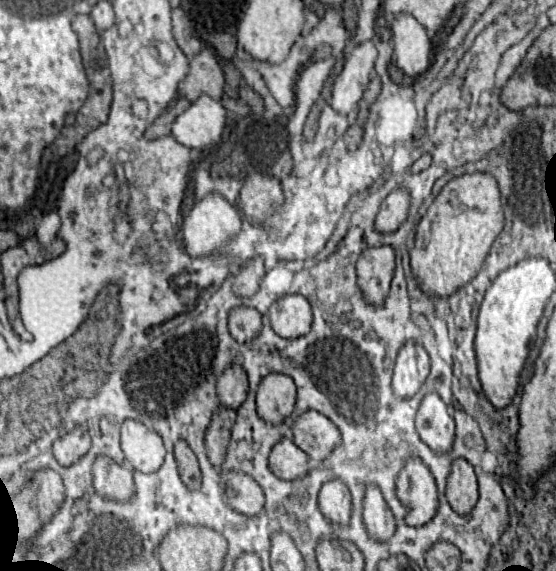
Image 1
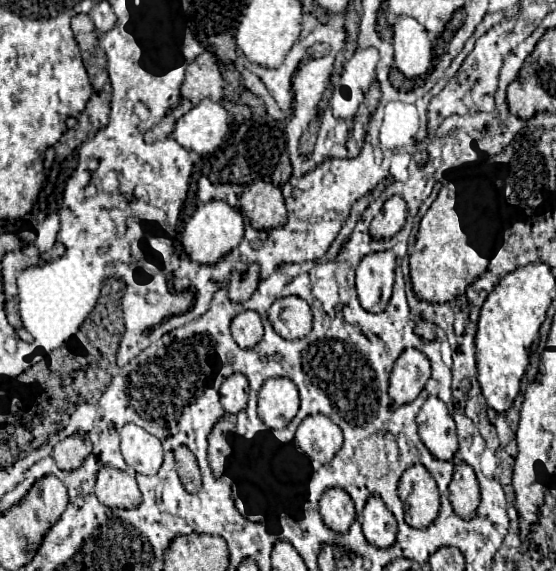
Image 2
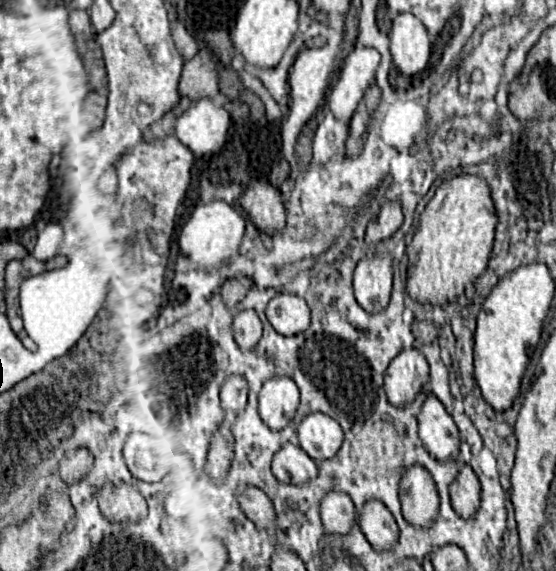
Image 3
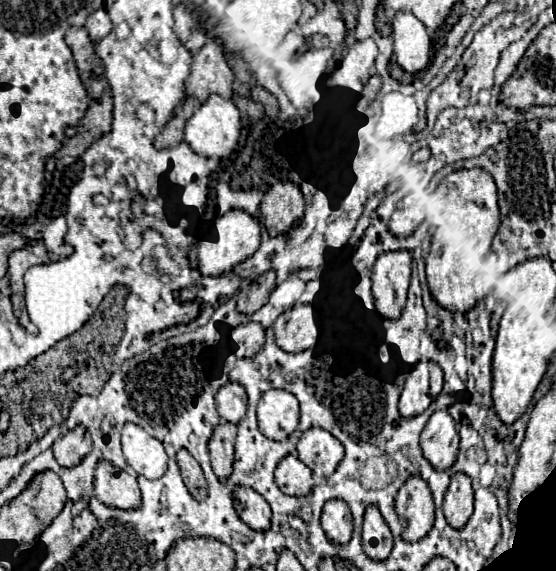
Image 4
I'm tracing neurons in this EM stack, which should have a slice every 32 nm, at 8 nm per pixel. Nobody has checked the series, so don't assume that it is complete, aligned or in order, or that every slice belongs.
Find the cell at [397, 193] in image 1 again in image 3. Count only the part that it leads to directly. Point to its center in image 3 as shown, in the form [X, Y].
[390, 219]

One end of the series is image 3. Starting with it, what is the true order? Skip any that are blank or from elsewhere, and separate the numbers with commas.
3, 2, 4, 1

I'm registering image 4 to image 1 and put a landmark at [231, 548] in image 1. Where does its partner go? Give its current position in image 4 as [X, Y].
[238, 559]

